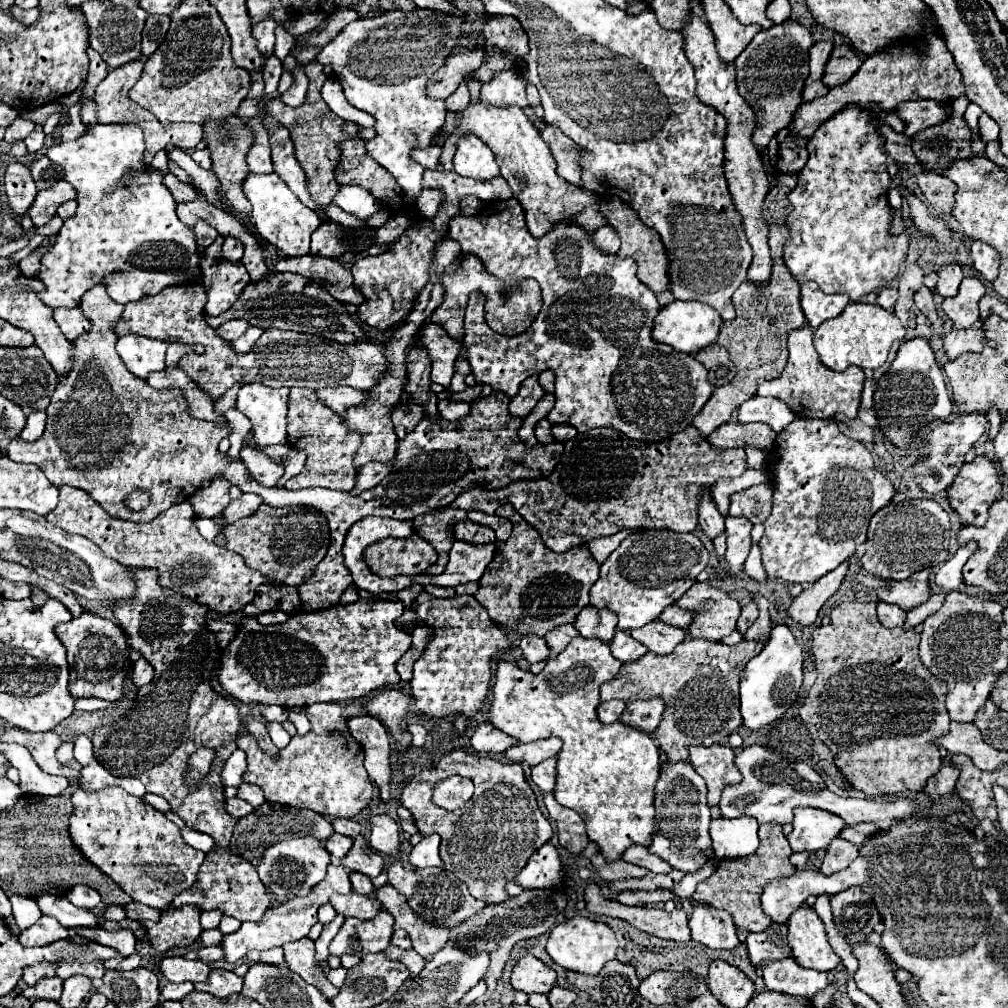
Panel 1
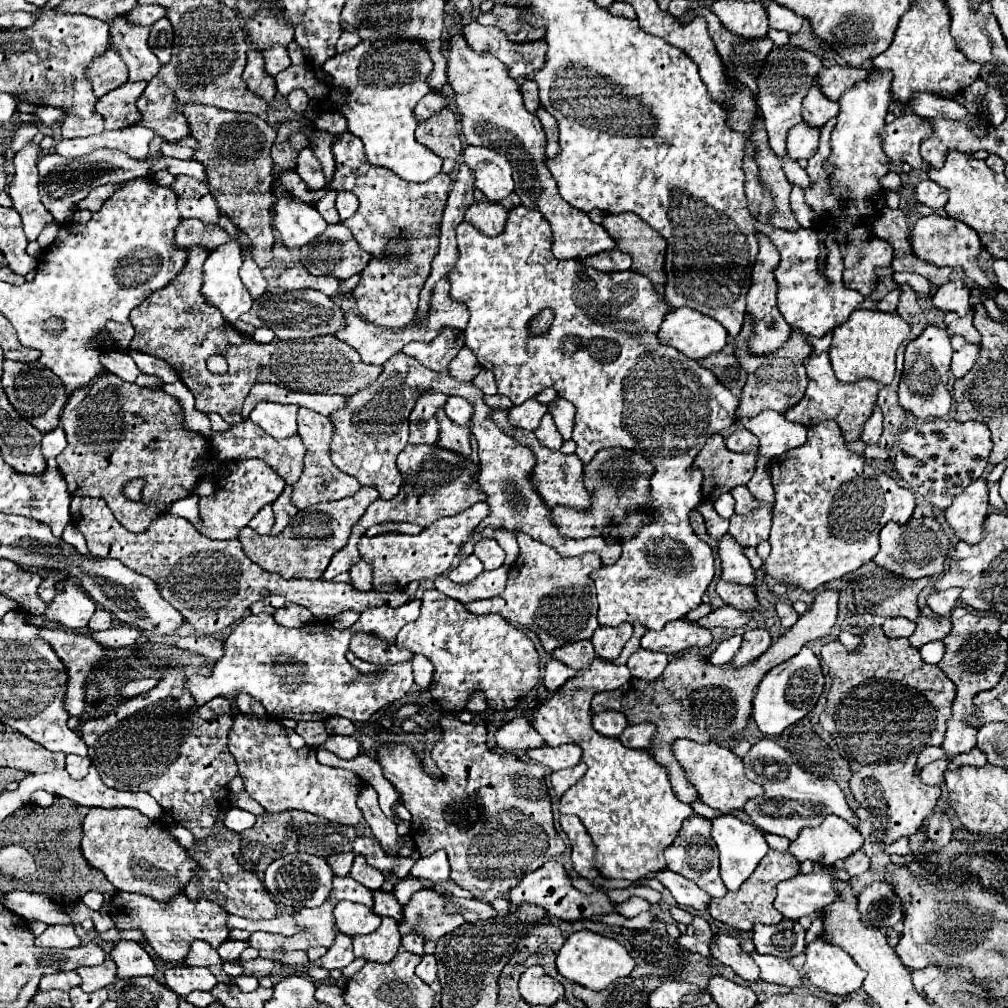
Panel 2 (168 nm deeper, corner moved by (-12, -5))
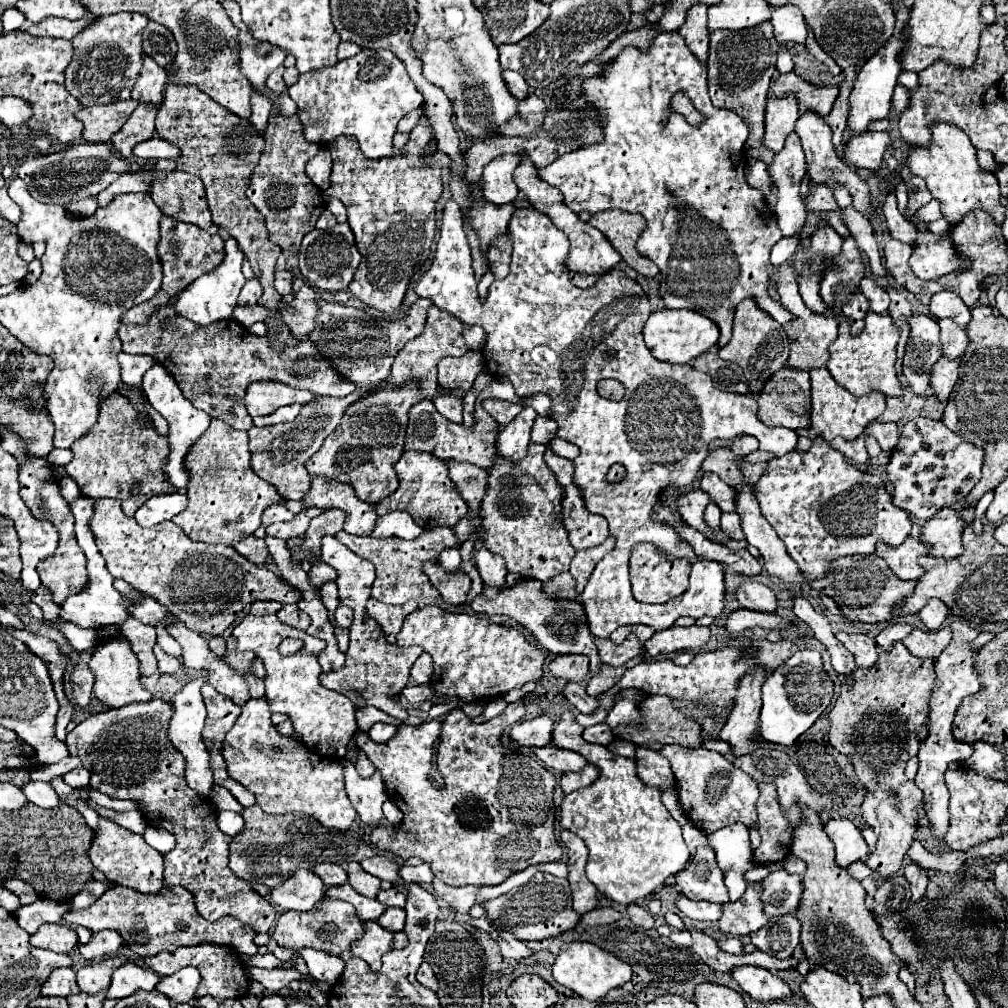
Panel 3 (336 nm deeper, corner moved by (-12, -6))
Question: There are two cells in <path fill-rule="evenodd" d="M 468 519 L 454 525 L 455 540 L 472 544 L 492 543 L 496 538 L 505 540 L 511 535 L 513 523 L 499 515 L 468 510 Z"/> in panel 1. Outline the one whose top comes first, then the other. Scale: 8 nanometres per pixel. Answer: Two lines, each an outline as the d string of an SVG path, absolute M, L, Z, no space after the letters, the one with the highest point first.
M468 510L468 517L470 521L475 521L480 525L487 525L494 529L496 538L500 540L505 540L509 535L511 535L513 529L513 523L501 517L499 515L484 513L477 510Z
M470 519L464 521L457 521L454 525L455 540L467 541L472 544L486 544L492 543L496 540L494 529L487 525L480 525Z

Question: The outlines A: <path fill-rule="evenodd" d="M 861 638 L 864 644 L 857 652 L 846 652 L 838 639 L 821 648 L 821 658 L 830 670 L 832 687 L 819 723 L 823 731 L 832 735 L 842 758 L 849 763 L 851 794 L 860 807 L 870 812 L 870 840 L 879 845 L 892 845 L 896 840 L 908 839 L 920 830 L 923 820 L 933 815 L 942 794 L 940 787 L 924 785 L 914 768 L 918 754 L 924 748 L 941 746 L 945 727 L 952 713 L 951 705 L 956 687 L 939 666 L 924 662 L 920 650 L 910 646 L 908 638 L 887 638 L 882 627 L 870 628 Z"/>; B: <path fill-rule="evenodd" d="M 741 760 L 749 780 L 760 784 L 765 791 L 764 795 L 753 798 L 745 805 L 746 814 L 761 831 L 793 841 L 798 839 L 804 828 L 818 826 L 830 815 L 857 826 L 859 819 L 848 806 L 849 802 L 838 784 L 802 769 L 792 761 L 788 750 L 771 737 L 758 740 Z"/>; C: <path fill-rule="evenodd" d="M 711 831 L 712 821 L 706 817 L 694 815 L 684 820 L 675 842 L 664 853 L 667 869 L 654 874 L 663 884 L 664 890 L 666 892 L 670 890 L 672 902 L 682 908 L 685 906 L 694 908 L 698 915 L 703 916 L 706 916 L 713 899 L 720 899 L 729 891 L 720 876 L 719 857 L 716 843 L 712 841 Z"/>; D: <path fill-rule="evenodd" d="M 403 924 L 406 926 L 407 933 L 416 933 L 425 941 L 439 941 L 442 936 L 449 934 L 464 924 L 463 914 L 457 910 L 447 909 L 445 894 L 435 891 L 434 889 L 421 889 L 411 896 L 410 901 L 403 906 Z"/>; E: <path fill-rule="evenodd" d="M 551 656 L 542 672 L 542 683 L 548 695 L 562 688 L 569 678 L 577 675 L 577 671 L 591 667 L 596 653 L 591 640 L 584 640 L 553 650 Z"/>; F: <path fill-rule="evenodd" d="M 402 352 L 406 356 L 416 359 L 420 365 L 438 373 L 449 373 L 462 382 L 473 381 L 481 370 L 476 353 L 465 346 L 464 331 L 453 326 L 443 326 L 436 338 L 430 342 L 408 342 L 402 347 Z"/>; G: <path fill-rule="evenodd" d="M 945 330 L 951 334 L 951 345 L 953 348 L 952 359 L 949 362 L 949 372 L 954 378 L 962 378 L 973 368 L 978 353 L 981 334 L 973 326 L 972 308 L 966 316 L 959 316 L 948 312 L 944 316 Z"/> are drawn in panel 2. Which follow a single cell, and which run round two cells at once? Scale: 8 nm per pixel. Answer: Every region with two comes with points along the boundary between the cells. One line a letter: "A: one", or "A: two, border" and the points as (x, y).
A: one
B: one
C: two, border (666, 869), (670, 869), (693, 881), (713, 898)
D: one
E: two, border (552, 658), (554, 657), (576, 671)
F: two, border (464, 346), (450, 360), (447, 366), (449, 372)
G: two, border (951, 335), (959, 335), (964, 340), (978, 345)

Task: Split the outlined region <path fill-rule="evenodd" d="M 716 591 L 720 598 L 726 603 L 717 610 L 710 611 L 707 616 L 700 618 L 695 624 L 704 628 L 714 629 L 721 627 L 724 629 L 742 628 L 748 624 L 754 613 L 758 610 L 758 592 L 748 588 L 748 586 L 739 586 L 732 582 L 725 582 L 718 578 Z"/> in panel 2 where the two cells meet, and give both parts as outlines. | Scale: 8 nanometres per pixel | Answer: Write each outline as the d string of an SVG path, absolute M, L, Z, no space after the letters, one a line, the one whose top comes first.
M718 578L716 591L720 598L726 603L726 605L732 606L742 611L751 611L751 613L758 613L758 600L756 595L758 592L748 588L748 586L739 586L732 582L725 582Z
M726 605L717 610L710 611L707 616L700 618L695 624L709 629L717 627L735 629L742 628L744 624L748 624L752 617L753 613L751 613L751 611L742 611L737 608L732 608L730 605Z

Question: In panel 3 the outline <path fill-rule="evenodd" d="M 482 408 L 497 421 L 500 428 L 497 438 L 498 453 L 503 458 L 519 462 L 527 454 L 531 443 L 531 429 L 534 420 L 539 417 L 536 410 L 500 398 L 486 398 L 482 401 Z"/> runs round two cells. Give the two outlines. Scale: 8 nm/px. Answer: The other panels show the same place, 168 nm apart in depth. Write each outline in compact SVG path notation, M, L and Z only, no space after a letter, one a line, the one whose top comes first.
M486 398L482 401L482 408L483 411L487 411L497 421L497 426L501 429L509 421L516 418L516 415L523 409L523 406L510 401L503 401L500 398Z
M523 406L516 418L499 430L497 451L503 458L519 462L519 459L525 457L528 445L531 443L531 429L538 417L538 413L532 407Z

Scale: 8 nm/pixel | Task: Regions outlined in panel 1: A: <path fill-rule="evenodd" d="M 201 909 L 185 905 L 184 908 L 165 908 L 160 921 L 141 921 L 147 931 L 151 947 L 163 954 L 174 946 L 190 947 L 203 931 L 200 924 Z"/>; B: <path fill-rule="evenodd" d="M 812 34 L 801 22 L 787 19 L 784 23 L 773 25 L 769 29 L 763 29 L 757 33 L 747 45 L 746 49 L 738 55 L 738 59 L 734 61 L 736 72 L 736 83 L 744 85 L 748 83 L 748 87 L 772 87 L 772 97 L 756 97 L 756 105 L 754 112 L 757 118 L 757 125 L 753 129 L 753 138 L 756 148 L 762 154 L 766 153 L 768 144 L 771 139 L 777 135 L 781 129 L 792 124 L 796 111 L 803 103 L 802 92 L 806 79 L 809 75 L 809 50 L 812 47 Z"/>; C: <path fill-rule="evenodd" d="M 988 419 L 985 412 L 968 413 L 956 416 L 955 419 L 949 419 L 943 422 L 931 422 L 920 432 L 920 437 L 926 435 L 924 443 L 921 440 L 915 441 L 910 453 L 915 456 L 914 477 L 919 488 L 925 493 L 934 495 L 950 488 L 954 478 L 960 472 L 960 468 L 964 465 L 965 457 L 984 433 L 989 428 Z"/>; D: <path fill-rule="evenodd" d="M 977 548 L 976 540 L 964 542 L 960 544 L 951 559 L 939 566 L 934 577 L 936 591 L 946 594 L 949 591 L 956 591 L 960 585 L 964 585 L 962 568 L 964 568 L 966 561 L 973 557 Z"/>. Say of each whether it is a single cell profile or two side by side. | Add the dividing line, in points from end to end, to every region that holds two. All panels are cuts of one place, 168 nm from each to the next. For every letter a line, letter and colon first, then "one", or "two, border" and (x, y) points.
A: one
B: one
C: one
D: one

